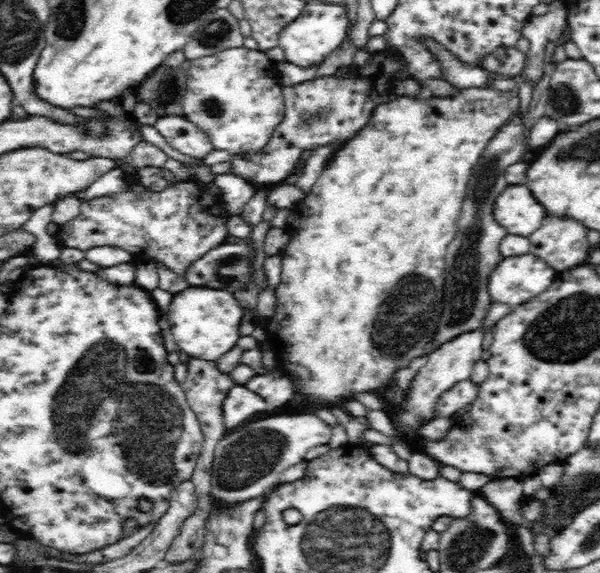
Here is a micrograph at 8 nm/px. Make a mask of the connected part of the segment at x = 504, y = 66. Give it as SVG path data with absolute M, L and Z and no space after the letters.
M498 48L494 54L486 56L486 60L482 62L482 69L488 70L500 79L514 81L515 78L524 79L528 62L528 52L520 52L516 48Z

